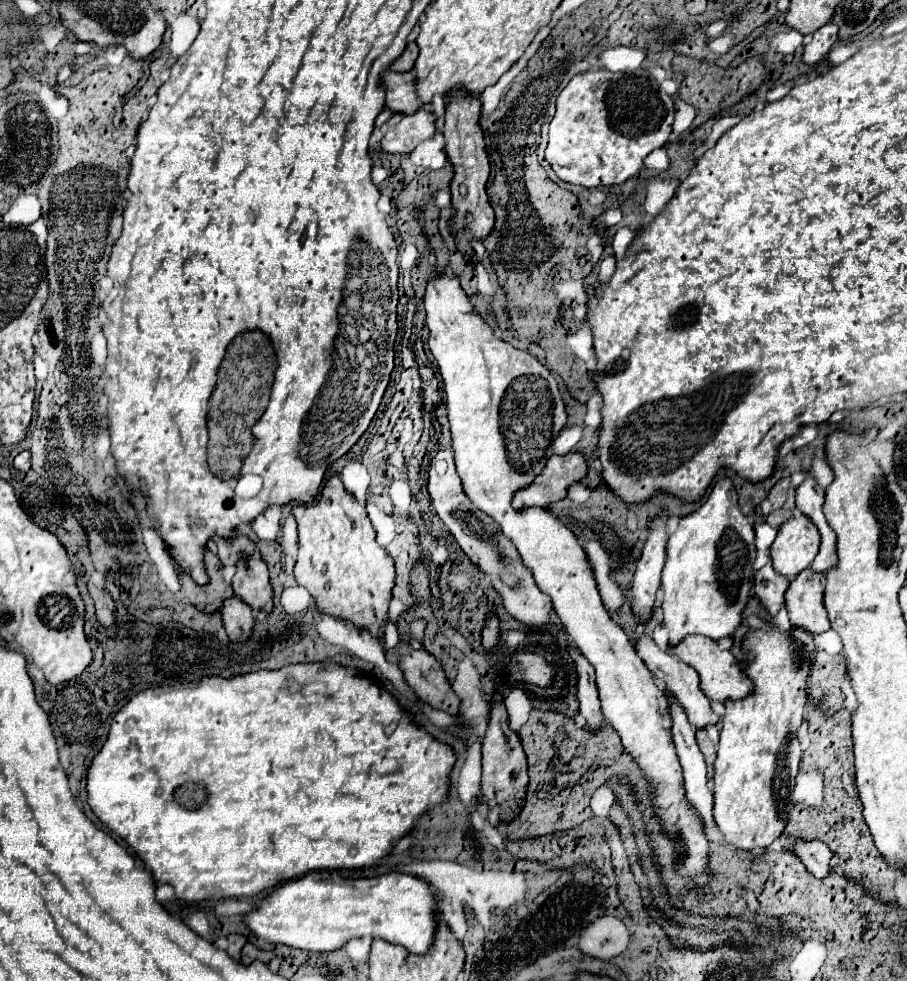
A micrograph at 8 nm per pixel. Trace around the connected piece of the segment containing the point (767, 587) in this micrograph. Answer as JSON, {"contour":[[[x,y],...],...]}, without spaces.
{"contour":[[[771,564],[755,572],[755,596],[761,600],[769,616],[775,616],[785,606],[785,590],[789,580],[779,576]]]}

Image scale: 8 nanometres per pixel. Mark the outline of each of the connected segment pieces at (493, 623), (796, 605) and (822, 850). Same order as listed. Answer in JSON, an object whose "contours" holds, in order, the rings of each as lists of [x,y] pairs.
{"contours":[[[[493,616],[487,620],[487,626],[483,630],[483,646],[489,650],[499,640],[499,620]]],[[[803,570],[787,590],[787,612],[793,628],[803,628],[811,634],[821,634],[829,630],[827,612],[823,606],[823,584],[821,576]]],[[[795,840],[793,852],[799,856],[799,860],[809,868],[809,872],[815,878],[827,878],[833,872],[831,866],[831,858],[833,852],[827,848],[827,844],[811,840],[811,842],[803,842],[803,840]]]]}

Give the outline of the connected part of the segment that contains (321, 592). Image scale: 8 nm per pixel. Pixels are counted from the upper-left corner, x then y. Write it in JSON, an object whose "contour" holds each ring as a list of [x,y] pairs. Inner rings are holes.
{"contour":[[[331,476],[321,498],[315,504],[295,504],[293,516],[299,524],[297,584],[307,588],[319,612],[347,620],[383,640],[383,624],[389,622],[389,602],[395,586],[395,566],[391,556],[377,546],[366,508],[345,492],[339,476]]]}

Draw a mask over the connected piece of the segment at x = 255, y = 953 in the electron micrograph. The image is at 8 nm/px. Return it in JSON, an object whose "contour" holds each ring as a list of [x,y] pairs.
{"contour":[[[247,942],[247,944],[245,944],[245,948],[243,948],[241,962],[243,962],[243,964],[251,964],[251,962],[255,962],[255,960],[261,960],[261,962],[269,964],[273,958],[275,958],[275,952],[259,950],[259,948],[255,948],[253,944],[249,944],[249,942]]]}

